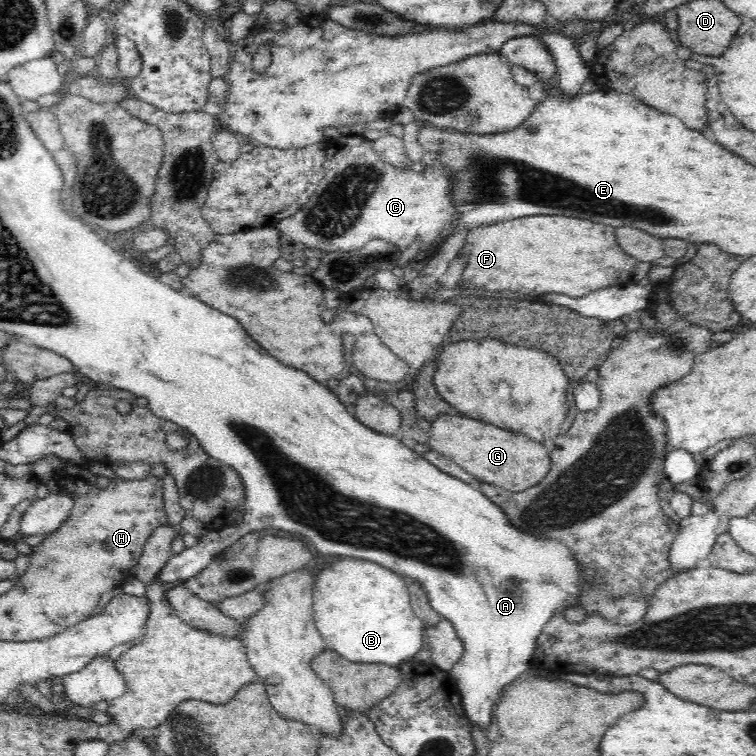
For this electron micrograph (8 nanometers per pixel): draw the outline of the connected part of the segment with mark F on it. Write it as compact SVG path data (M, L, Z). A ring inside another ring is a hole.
M524 216L518 220L506 220L490 226L478 226L466 235L464 246L460 250L465 256L466 267L462 281L469 286L487 291L524 292L524 294L566 294L580 298L590 294L596 288L626 286L632 283L636 260L624 252L614 238L614 228L596 224L590 220L570 218L570 216Z

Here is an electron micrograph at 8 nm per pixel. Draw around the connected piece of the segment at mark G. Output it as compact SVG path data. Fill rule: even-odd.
M440 414L431 423L428 435L428 444L433 451L452 459L483 483L496 485L504 490L522 492L532 488L544 480L550 470L550 453L542 443L518 432L484 424L480 420Z

